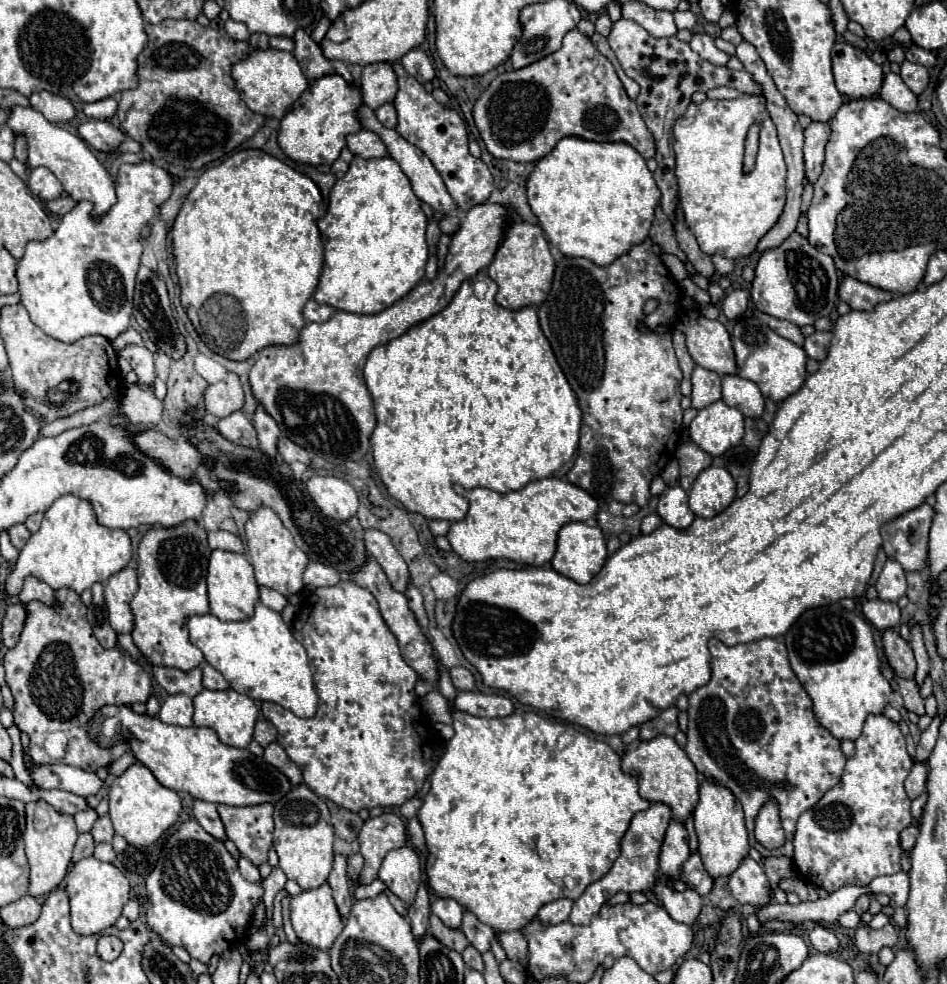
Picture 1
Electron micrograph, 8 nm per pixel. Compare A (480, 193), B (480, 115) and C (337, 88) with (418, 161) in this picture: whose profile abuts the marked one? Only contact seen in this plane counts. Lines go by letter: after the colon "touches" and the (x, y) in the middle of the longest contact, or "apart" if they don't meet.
A: touches (432, 164)
B: apart
C: touches (360, 117)

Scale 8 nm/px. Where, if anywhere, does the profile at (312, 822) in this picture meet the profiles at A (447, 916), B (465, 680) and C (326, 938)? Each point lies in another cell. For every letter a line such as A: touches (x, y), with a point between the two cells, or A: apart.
A: apart
B: apart
C: touches (314, 888)

